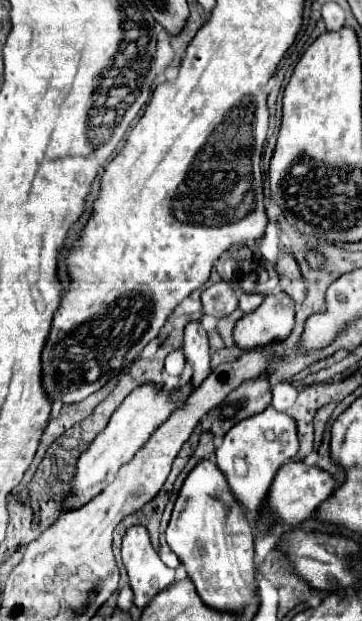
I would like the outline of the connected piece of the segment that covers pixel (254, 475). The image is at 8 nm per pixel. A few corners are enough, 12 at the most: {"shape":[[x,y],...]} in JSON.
{"shape":[[273,406],[215,450],[233,494],[259,516],[271,480],[299,450],[295,418]]}

